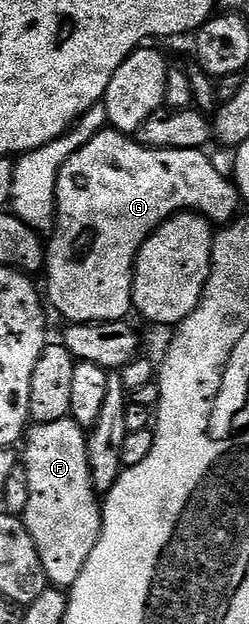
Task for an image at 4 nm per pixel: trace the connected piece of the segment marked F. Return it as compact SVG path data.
M67 418L51 424L34 424L24 440L24 463L28 474L28 506L24 519L32 534L32 542L36 542L36 550L40 554L47 581L53 587L63 590L69 590L76 578L80 578L84 562L88 562L88 558L94 555L96 542L102 538L102 504L99 493L94 491L94 483L90 477L86 453L87 439L87 433L76 421Z

